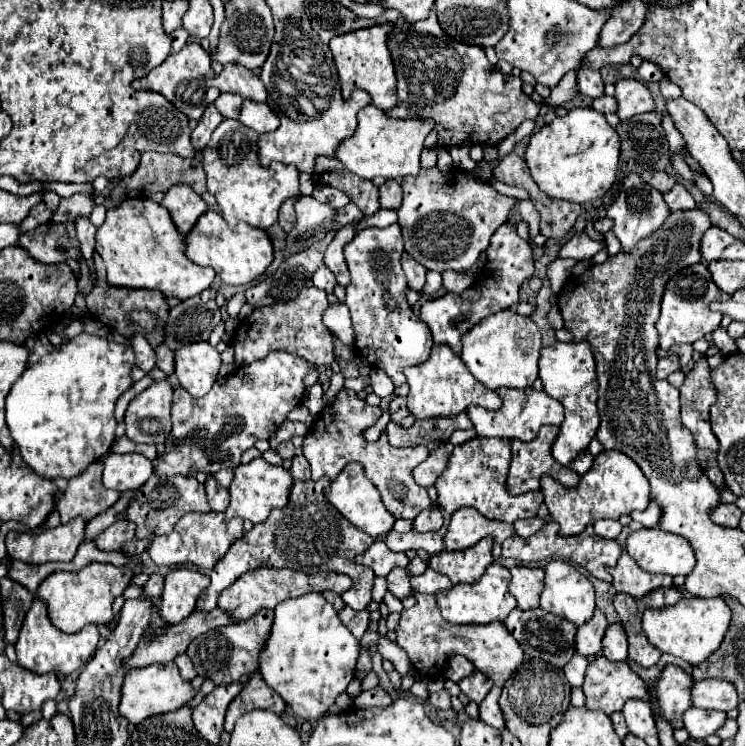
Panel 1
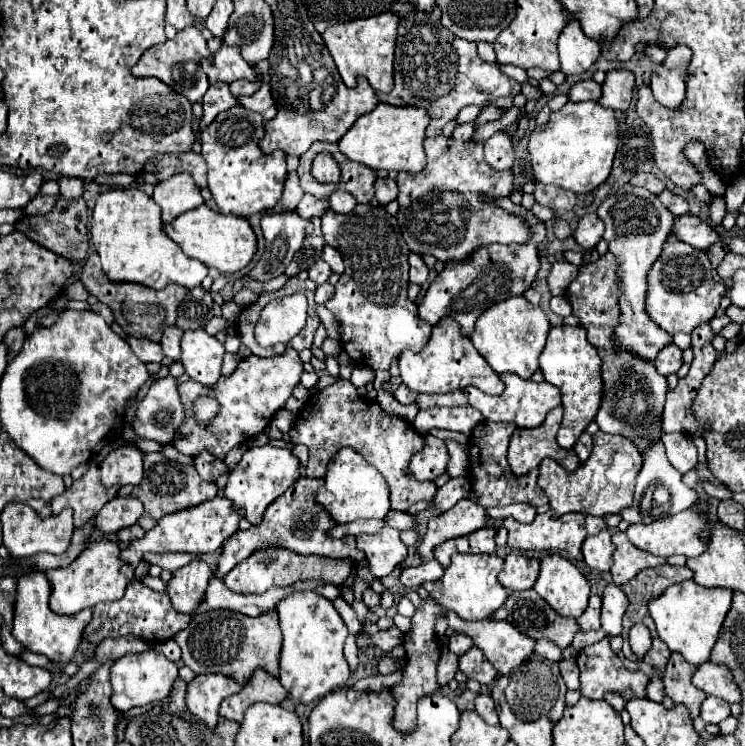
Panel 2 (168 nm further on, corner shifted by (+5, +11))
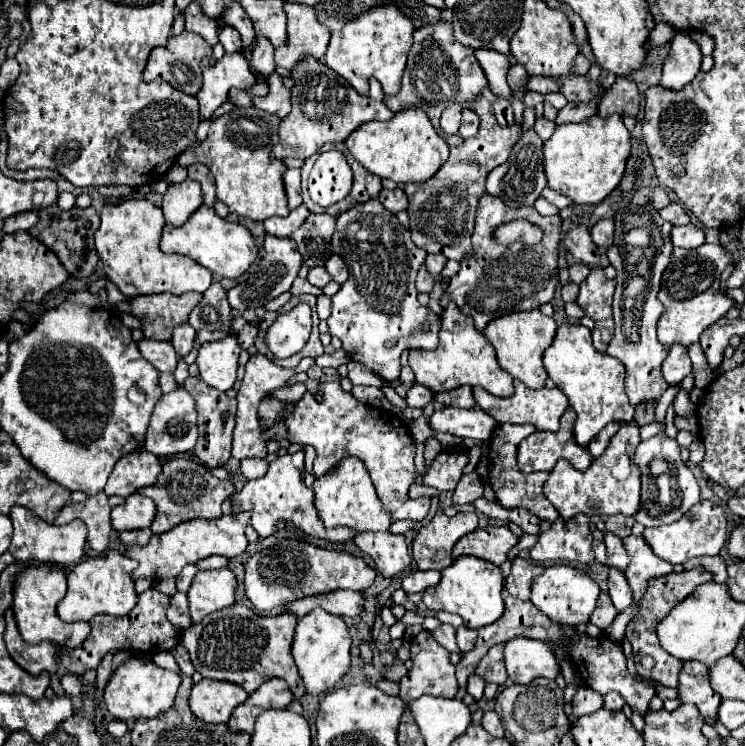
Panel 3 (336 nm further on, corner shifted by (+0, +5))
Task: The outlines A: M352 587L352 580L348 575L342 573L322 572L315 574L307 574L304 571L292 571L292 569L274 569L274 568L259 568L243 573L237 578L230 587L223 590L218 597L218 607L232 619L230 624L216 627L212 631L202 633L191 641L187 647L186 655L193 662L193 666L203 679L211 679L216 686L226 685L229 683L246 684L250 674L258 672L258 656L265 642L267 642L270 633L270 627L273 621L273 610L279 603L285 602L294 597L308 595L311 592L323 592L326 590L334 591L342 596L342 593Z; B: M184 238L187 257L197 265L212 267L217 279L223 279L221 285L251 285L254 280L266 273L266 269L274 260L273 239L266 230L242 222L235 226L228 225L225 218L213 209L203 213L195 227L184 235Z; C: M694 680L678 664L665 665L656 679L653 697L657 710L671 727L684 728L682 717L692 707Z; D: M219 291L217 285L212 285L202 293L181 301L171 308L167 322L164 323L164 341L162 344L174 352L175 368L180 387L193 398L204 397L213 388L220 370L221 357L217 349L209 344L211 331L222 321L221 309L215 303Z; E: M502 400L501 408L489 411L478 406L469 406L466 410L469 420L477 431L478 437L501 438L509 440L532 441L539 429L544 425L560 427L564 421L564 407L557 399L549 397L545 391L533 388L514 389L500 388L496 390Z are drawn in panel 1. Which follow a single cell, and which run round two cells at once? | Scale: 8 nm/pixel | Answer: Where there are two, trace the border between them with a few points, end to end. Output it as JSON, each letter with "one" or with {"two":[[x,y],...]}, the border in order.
{"A":{"two":[[272,610],[261,607],[247,618],[232,622]]},"B":"one","C":"one","D":{"two":[[206,341],[188,342],[174,352]]},"E":"one"}

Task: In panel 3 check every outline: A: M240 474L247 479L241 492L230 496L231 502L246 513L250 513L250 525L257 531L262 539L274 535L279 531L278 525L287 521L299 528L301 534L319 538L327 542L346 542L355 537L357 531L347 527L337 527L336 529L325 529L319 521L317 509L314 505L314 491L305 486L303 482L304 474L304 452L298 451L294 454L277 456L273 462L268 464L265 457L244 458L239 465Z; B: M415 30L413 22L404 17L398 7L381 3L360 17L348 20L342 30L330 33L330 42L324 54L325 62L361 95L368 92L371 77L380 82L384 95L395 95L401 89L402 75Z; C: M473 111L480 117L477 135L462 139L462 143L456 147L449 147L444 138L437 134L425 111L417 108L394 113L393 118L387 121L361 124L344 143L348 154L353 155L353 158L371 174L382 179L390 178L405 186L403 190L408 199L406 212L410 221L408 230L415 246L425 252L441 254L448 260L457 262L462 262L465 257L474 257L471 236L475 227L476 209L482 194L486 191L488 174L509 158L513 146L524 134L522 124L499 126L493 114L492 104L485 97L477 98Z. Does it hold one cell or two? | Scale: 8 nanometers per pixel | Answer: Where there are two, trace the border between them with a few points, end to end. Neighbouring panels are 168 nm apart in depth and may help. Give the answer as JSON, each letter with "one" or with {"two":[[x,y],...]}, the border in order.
{"A":{"two":[[268,464],[262,475],[247,480]]},"B":"one","C":{"two":[[450,147],[445,161],[431,177],[421,182],[407,182],[403,184]]}}

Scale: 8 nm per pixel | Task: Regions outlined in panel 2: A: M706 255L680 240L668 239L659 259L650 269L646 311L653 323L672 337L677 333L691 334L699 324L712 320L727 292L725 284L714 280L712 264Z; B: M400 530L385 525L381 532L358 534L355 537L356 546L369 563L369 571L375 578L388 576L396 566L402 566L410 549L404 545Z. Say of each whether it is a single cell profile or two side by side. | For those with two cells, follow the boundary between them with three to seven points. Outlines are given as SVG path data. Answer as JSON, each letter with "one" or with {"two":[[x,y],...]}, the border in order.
{"A":"one","B":"one"}

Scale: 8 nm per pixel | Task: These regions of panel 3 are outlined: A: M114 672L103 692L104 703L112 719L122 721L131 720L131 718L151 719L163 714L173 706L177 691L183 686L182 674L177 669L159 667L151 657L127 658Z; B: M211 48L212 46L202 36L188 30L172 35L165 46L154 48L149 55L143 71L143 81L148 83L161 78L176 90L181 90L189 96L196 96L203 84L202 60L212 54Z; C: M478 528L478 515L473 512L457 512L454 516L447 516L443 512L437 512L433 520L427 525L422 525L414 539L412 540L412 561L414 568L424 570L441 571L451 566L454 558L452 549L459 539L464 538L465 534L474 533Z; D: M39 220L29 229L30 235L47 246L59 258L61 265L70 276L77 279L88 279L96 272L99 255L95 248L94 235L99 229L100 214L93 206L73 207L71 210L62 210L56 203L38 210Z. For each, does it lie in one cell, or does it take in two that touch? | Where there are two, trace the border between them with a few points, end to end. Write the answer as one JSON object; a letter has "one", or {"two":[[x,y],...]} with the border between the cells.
{"A":"one","B":"one","C":"one","D":"one"}

